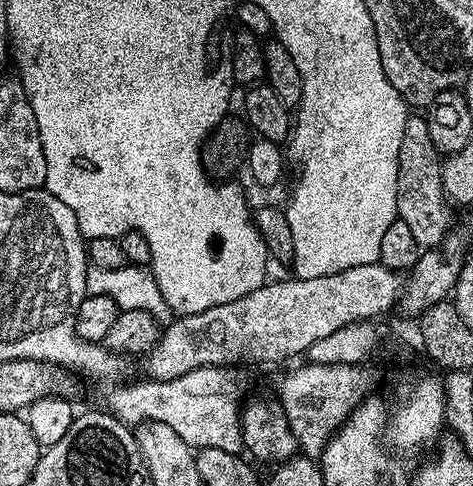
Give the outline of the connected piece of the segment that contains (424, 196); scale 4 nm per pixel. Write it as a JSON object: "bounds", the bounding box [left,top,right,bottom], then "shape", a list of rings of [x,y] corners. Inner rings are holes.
{"bounds":[398,116,452,251],"shape":[[[407,116],[404,139],[400,139],[400,156],[406,161],[406,173],[398,185],[398,215],[401,221],[408,223],[418,246],[430,251],[442,243],[443,226],[446,226],[446,216],[452,209],[442,183],[443,162],[432,141],[430,122],[425,116]]]}

